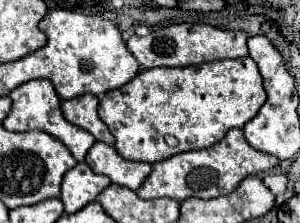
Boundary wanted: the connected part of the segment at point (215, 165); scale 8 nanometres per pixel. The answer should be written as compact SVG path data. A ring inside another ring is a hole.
M230 129L218 143L214 143L208 149L178 153L164 161L152 163L152 173L146 177L146 181L138 187L136 193L142 199L156 199L156 197L170 197L176 201L184 201L188 197L212 199L220 195L230 195L244 177L260 175L276 165L278 159L274 155L256 151L246 143L242 129Z

